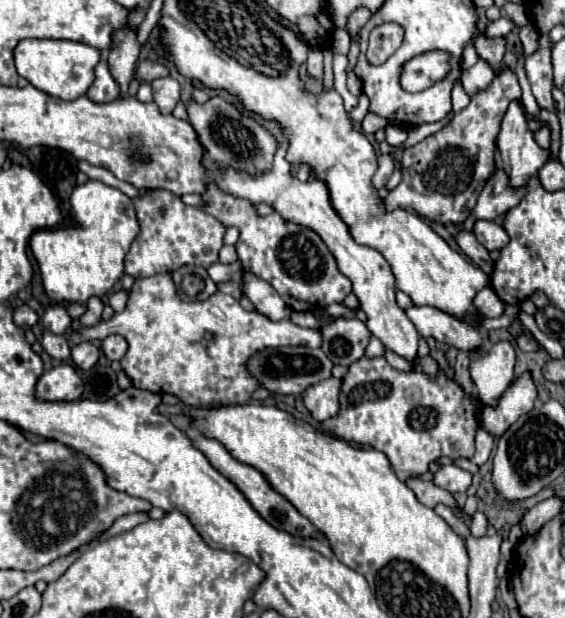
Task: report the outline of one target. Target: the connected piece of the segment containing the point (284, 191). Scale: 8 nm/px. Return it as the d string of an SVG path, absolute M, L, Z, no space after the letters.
M288 140L278 148L276 158L274 158L274 168L270 174L260 174L256 178L250 178L246 174L238 174L234 170L228 170L228 174L216 176L214 182L222 190L226 190L234 196L246 198L254 204L268 202L286 220L312 228L324 240L328 250L334 254L334 258L338 262L338 270L352 282L354 294L360 300L360 308L368 316L368 322L366 322L368 330L376 338L380 338L388 350L404 356L408 362L414 362L420 336L416 334L416 328L412 326L412 322L408 322L406 312L396 302L396 280L392 278L392 270L390 270L388 262L384 260L384 256L378 250L372 250L370 246L362 246L352 238L348 224L336 214L336 210L330 202L328 186L324 180L310 178L308 182L300 182L298 178L292 178L288 174L290 162L286 160L286 150L288 150Z

